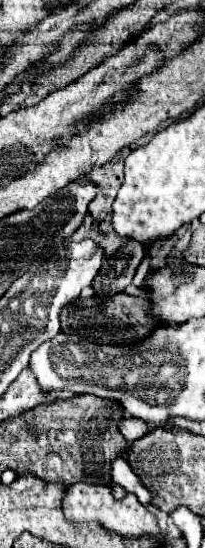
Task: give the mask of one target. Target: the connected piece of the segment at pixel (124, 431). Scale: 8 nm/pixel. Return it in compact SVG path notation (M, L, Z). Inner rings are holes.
M126 416L126 418L122 418L122 420L120 420L118 430L120 430L120 434L122 434L128 442L134 442L134 440L138 440L140 436L144 436L150 428L146 426L146 422L144 422L144 420L138 420L138 418Z

